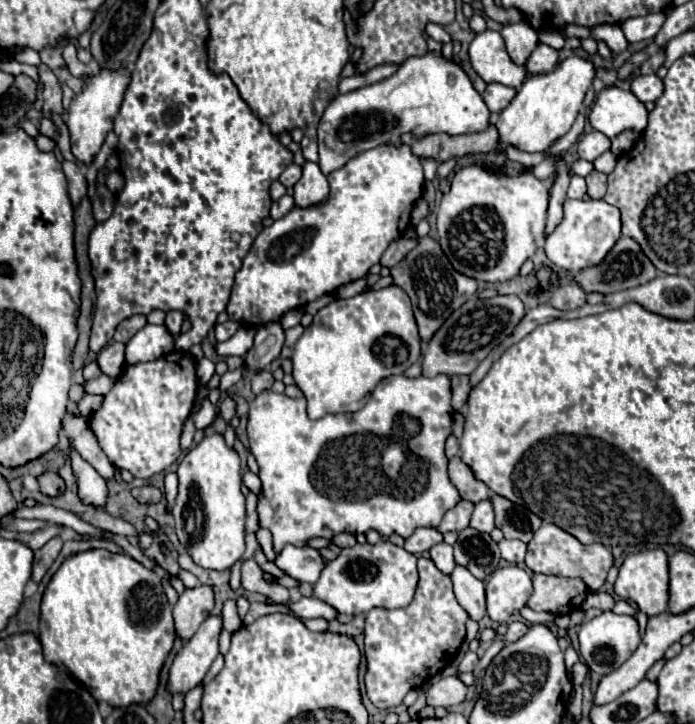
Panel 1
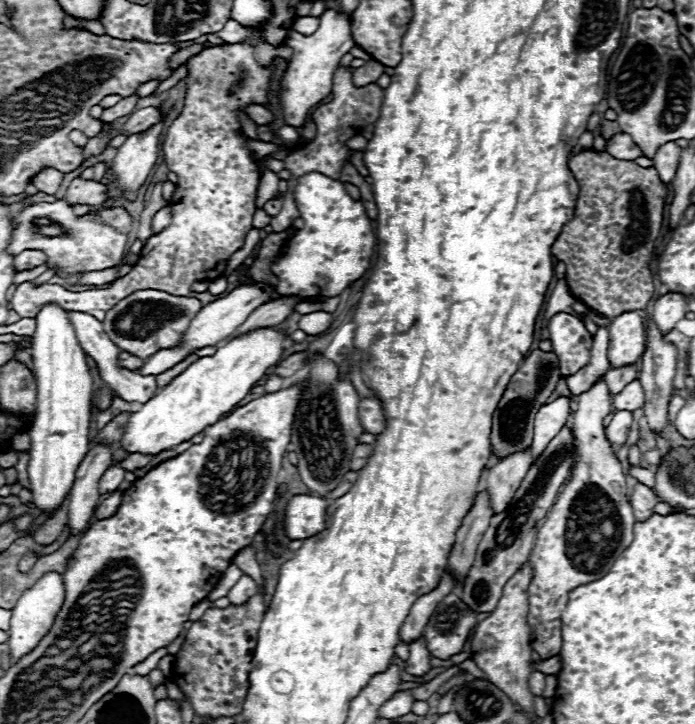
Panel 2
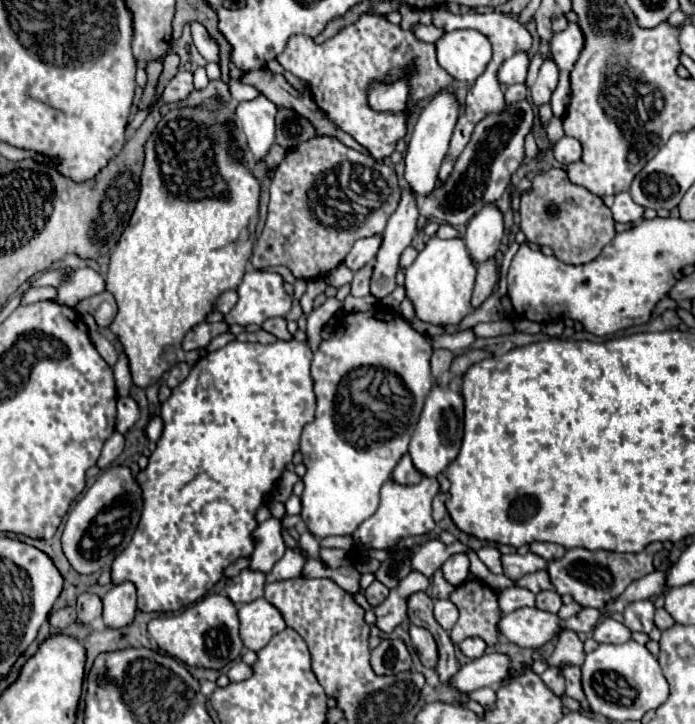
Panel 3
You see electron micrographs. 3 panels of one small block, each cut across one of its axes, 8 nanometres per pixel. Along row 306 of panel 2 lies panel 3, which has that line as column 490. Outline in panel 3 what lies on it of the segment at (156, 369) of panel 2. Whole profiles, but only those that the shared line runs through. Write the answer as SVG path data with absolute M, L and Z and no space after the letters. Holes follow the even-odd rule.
M486 204L470 222L466 230L466 246L474 262L484 262L498 252L504 236L504 214L496 204Z

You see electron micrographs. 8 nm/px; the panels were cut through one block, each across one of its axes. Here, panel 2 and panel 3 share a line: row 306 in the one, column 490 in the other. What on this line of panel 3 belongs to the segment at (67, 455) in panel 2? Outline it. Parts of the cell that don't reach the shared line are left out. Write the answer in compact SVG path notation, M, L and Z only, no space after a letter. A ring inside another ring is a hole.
M454 30L446 32L438 42L438 64L460 82L474 84L484 72L488 60L492 60L490 40L476 30Z

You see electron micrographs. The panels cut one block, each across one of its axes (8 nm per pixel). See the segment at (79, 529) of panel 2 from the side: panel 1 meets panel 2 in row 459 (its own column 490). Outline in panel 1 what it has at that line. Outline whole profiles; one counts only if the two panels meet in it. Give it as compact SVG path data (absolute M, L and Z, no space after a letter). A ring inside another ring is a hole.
M488 84L486 92L482 94L490 112L502 112L512 102L514 96L516 96L516 90L502 86L502 84Z

